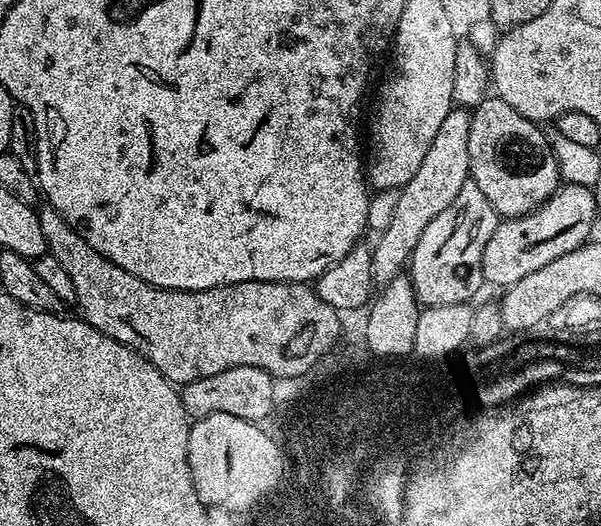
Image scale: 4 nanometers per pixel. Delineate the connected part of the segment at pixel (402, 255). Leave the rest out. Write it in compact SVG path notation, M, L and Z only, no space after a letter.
M456 106L452 113L444 119L438 134L434 134L434 142L430 142L430 150L426 150L426 158L422 158L422 166L418 166L418 174L410 178L403 188L399 189L396 205L392 208L392 217L388 220L388 229L380 236L380 241L370 252L372 279L377 285L388 284L394 277L401 275L400 268L412 259L412 251L418 246L418 238L422 238L422 230L458 198L458 190L470 178L470 122L471 115L465 109Z

